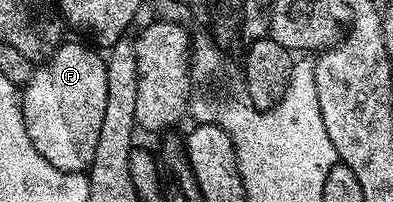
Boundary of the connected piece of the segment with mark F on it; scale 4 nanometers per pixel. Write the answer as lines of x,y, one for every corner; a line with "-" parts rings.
71,42
61,44
33,71
30,82
22,88
20,109
24,132
30,134
32,148
58,170
87,173
94,158
94,146
98,146
98,130
102,130
102,114
106,114
106,60
92,48

